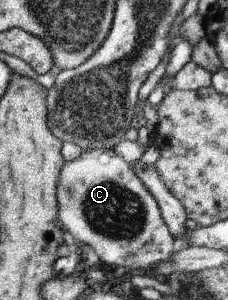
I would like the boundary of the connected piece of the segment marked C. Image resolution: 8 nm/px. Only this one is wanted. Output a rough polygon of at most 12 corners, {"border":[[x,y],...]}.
{"border":[[113,149],[64,162],[58,219],[103,265],[151,270],[176,248]]}

